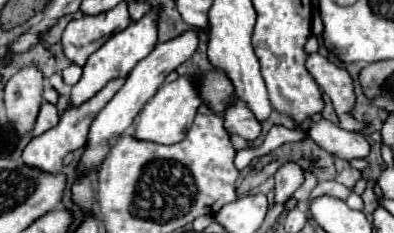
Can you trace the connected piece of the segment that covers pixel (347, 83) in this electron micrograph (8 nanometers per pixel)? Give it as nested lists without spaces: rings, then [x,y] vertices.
[[[310,54],[306,60],[306,68],[318,88],[332,100],[336,114],[340,116],[340,128],[359,133],[368,124],[352,118],[352,106],[355,105],[354,85],[350,74],[336,64],[328,62],[320,54]]]

